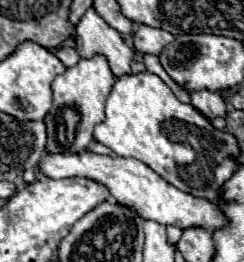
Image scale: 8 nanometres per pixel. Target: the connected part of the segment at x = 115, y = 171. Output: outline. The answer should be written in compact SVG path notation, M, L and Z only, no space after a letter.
M90 151L76 153L76 155L46 155L40 163L40 169L50 177L50 179L64 179L64 177L86 177L96 183L104 183L108 187L110 195L122 203L132 207L136 213L140 213L144 219L158 221L162 225L174 225L178 229L184 227L204 227L206 231L216 231L220 227L228 225L228 219L224 219L224 213L218 205L192 197L186 191L176 189L168 181L164 181L158 173L154 173L146 163L138 159L126 159L126 157L106 157L106 155L96 155Z

